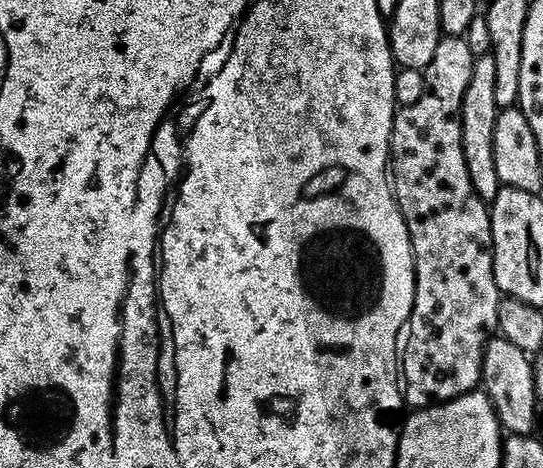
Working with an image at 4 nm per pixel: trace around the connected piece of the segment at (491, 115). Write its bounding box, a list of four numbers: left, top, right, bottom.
[462,52,502,204]

